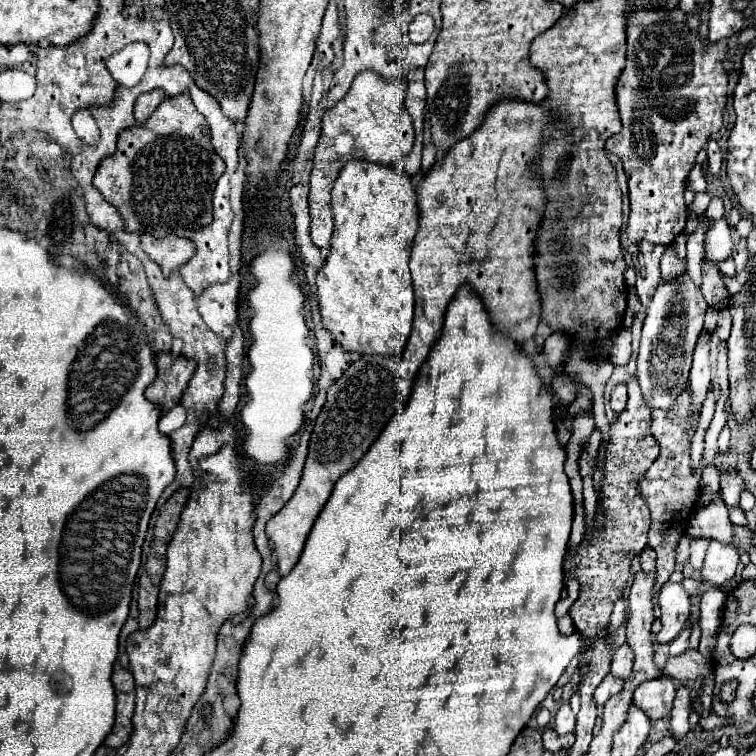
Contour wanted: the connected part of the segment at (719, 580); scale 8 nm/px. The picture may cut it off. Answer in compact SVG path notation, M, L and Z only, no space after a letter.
M713 540L705 556L701 576L704 580L720 586L733 578L739 562L740 556L731 545L724 546Z

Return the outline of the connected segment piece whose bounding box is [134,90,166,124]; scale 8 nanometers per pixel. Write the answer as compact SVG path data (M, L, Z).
M152 90L152 92L146 92L146 94L140 94L138 100L136 100L136 106L134 106L134 116L136 116L136 122L142 124L146 122L146 118L160 106L160 102L166 98L164 90Z

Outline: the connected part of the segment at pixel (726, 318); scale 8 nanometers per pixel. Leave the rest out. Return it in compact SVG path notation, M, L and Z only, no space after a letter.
M725 308L721 311L720 320L718 320L718 326L716 326L716 336L720 340L728 340L728 336L730 336L730 324L732 324L732 318L730 318L730 313Z

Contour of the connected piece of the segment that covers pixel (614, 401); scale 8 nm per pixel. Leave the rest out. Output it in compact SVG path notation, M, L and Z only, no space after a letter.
M618 384L610 394L610 406L616 414L620 414L626 406L626 384Z

